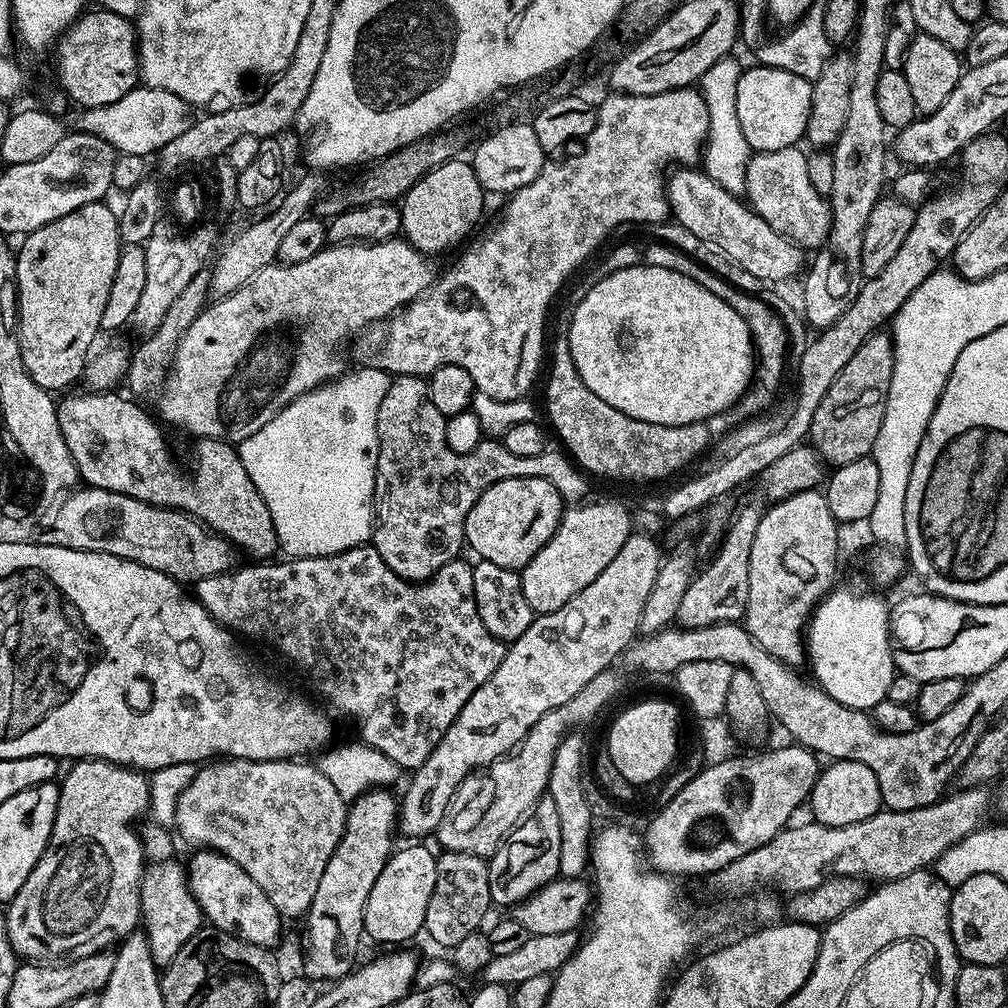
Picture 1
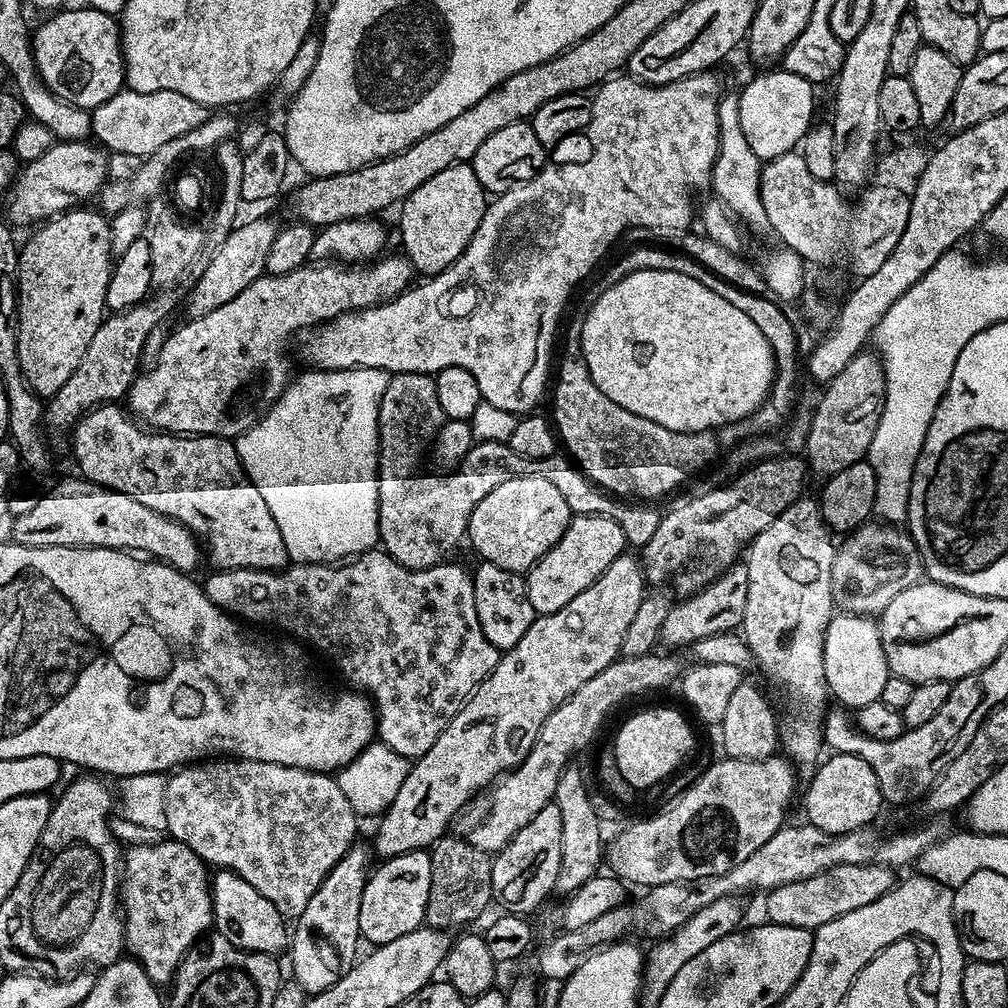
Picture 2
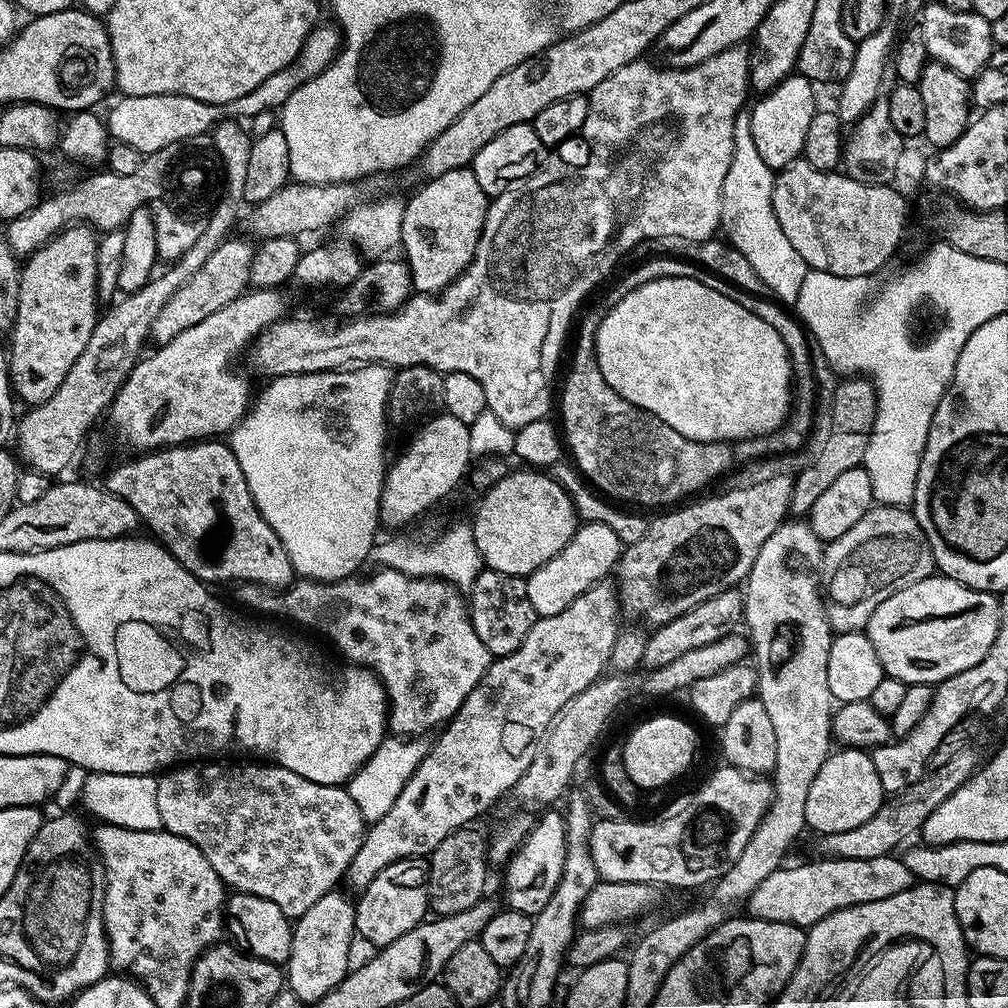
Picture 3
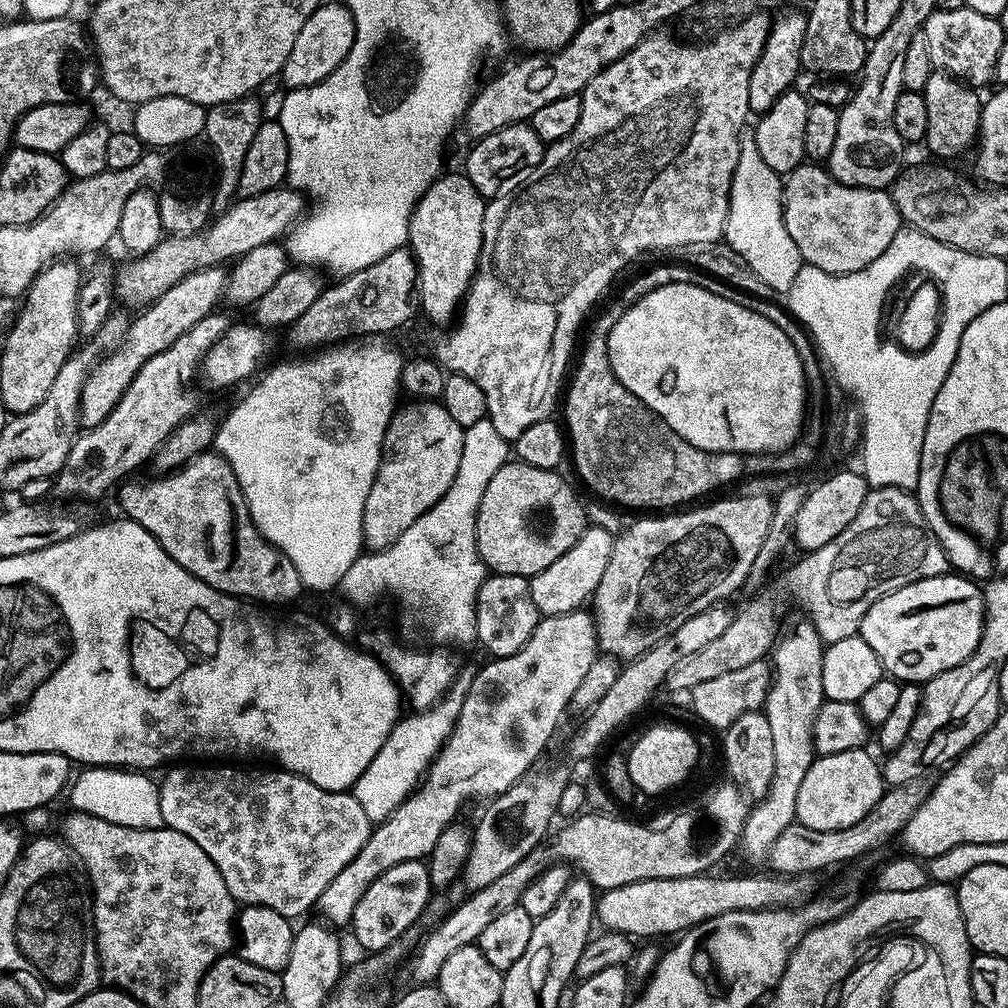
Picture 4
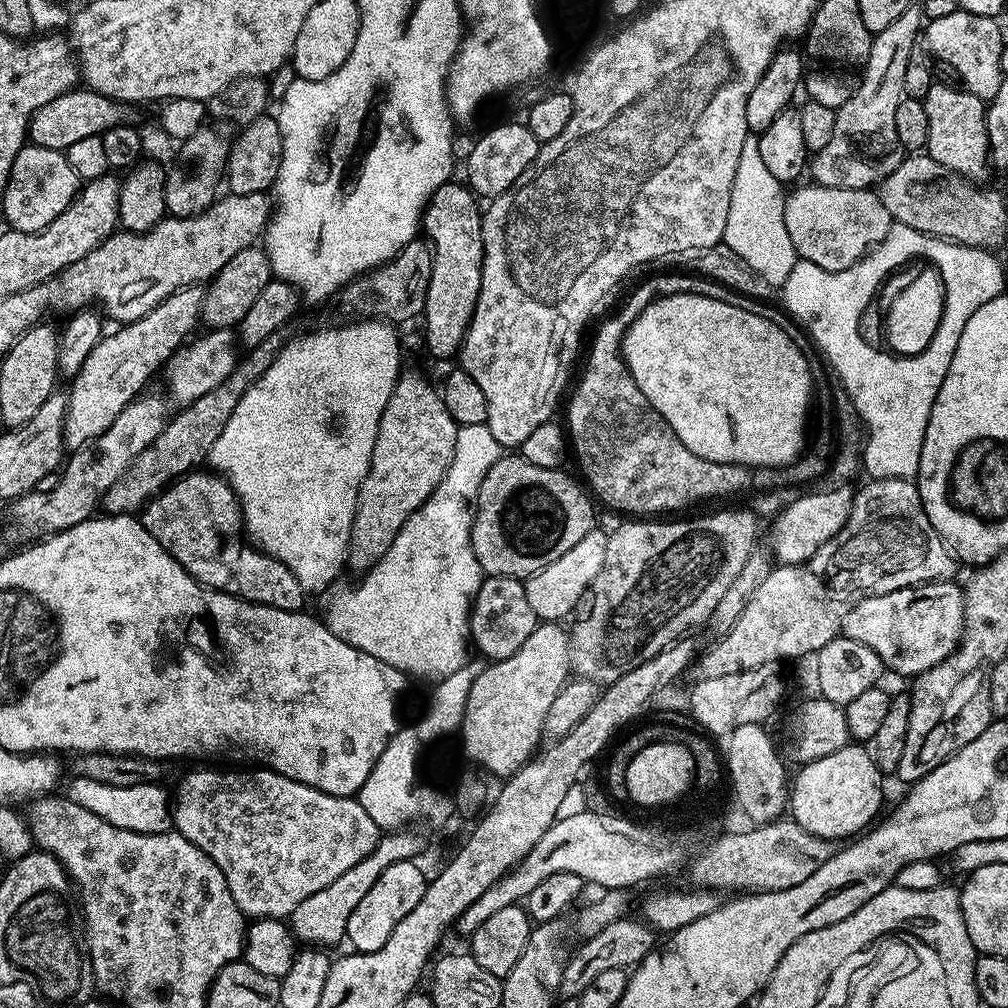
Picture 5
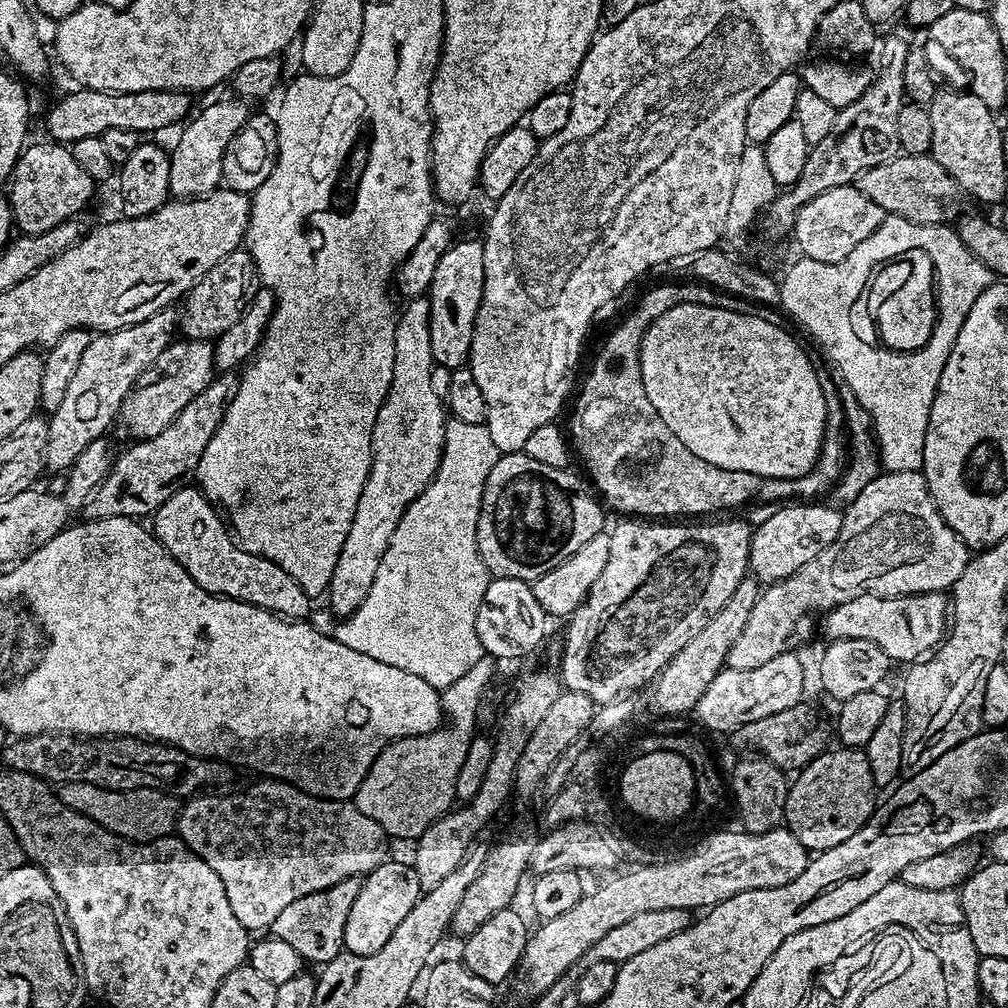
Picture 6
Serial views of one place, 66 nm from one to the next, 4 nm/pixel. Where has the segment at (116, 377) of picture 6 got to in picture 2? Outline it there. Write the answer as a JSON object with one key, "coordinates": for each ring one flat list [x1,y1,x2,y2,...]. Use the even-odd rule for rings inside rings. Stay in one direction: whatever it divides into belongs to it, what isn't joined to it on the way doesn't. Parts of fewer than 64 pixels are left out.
{"coordinates":[[248,220,237,223,226,242,218,249,218,254,210,261,204,276,195,281,190,288,185,306,189,319,205,317,218,307,236,298,242,290,252,285,260,276,265,275,266,254,274,246,278,224,272,220]]}

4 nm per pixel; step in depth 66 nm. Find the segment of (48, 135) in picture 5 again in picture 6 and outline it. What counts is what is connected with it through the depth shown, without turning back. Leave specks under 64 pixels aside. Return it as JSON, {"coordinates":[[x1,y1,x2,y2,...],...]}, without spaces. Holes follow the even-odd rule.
{"coordinates":[[89,88,75,91,62,97,48,112,48,132,52,135,49,137,57,144,71,146,82,138,100,136,106,130,129,128,141,134,160,132,171,124,179,125,189,115,188,107,193,100,186,92,95,92]]}

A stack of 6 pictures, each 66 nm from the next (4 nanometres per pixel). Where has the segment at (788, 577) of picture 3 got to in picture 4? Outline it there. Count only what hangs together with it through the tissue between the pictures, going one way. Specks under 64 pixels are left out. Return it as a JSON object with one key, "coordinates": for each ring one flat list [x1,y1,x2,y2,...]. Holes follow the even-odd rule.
{"coordinates":[[810,622,803,623,794,625,785,636,783,633,773,643,770,653,772,685,762,711,770,722,774,741,774,778,764,799,749,811,738,845,752,864,762,864,774,842,778,842,778,834,796,820,798,790,806,778,806,770,810,770,817,758,812,731,814,718,826,699,826,645,815,626]]}

